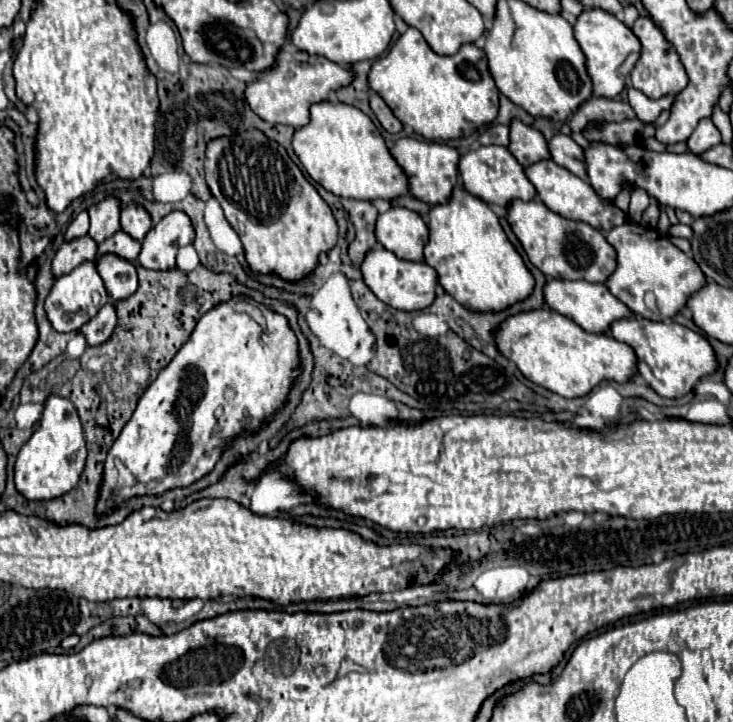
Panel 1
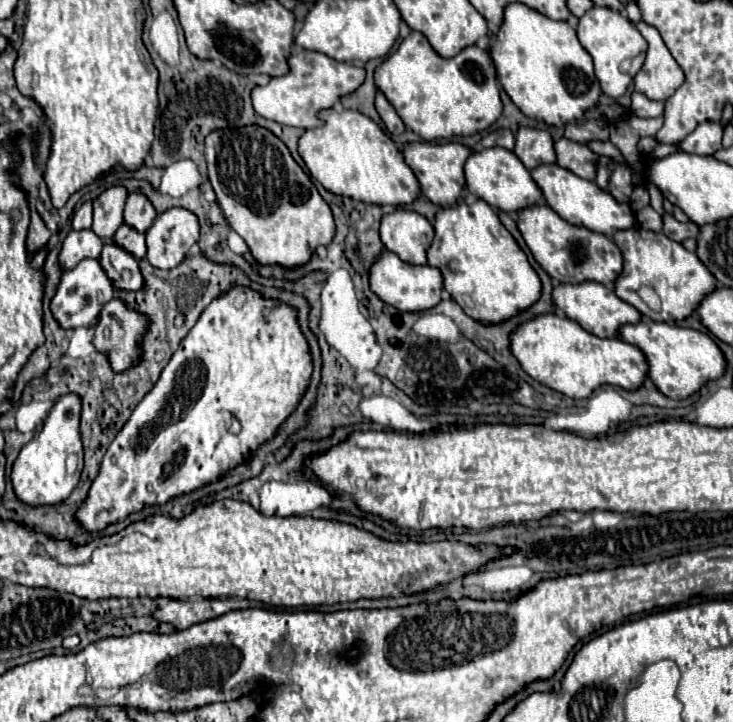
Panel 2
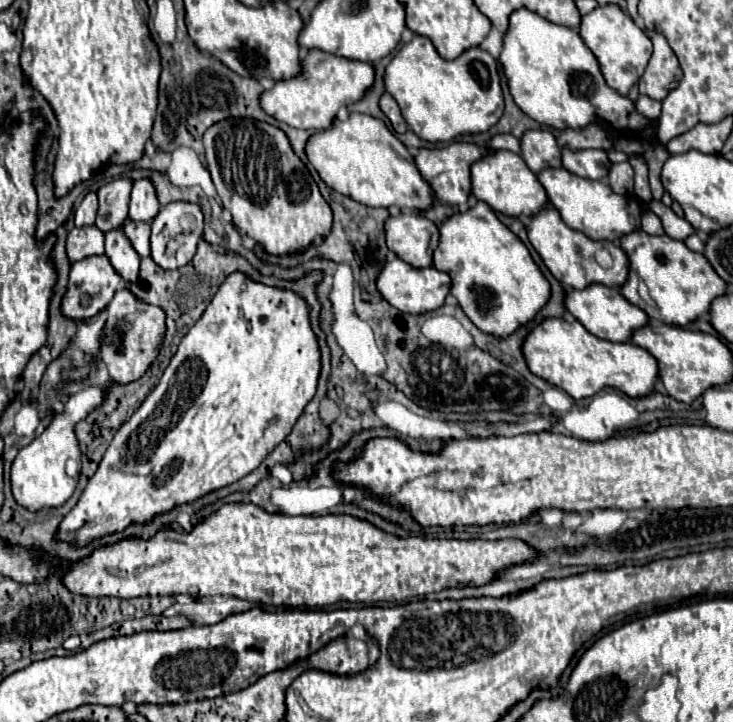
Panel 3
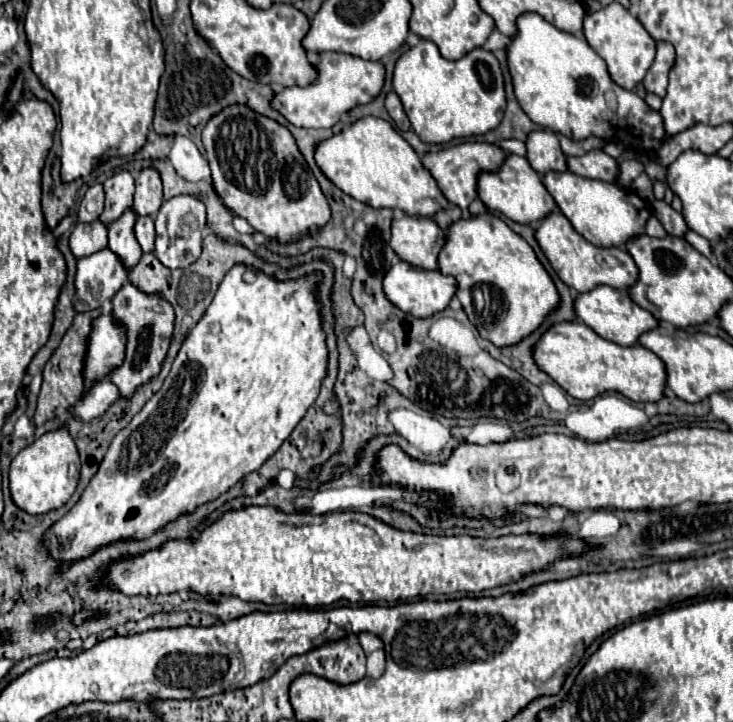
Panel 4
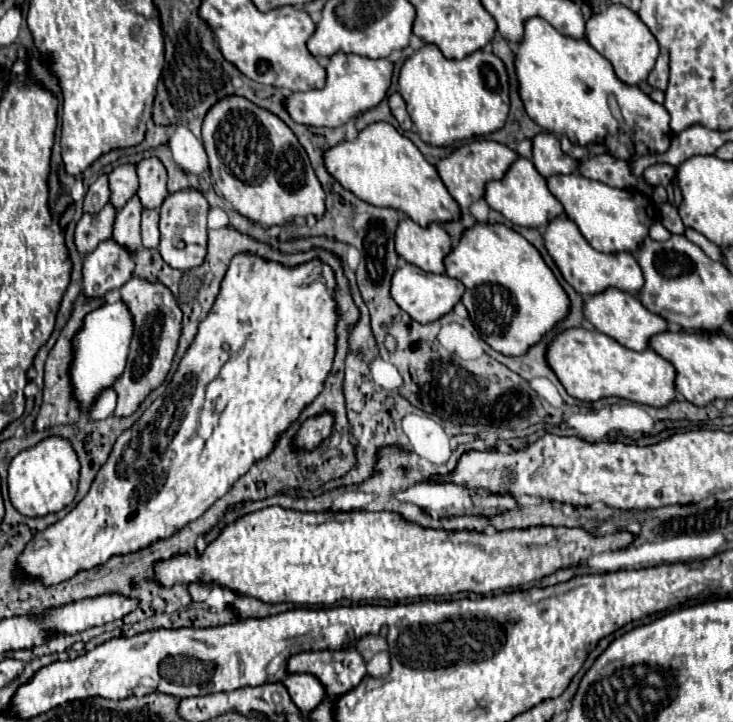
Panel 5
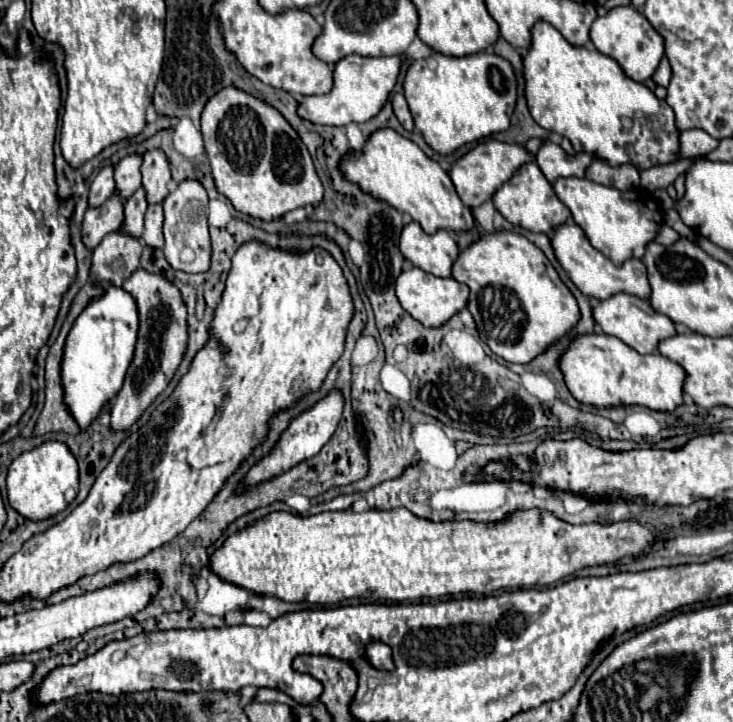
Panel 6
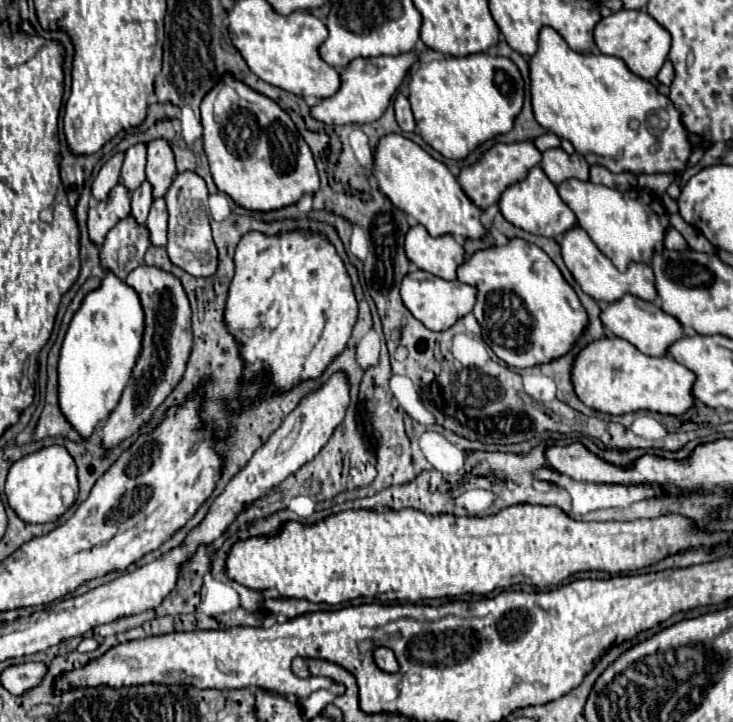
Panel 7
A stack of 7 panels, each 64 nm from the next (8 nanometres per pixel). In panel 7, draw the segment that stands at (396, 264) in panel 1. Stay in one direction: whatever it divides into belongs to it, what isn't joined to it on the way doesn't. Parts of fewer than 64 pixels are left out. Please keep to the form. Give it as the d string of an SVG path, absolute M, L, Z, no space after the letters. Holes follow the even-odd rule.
M414 270L404 276L402 286L400 286L400 296L402 296L404 306L412 312L416 320L420 320L430 330L440 332L440 330L450 328L458 318L462 318L464 314L472 310L472 304L476 300L476 290L458 280L444 280L444 278L432 276L430 272Z

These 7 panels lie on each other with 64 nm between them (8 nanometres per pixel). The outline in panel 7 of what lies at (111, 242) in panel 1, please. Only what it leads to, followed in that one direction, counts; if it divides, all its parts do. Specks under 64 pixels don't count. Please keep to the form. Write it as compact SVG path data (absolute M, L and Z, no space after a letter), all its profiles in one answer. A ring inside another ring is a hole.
M164 198L154 200L150 206L150 214L146 220L146 228L150 232L150 242L154 246L166 246L166 224L168 224L168 212Z

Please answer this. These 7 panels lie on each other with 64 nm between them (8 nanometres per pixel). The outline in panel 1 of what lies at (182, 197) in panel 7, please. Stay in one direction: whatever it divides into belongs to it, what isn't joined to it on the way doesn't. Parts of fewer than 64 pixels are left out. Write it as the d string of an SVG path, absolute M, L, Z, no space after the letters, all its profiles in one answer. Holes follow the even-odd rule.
M184 212L164 216L142 240L136 264L148 270L170 270L176 266L178 248L192 242L192 224Z

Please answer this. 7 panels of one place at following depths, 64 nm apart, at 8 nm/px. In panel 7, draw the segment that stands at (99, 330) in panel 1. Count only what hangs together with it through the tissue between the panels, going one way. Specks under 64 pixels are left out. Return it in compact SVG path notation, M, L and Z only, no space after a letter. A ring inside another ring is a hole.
M138 266L134 268L126 284L136 290L142 310L144 310L144 338L142 338L142 350L136 360L136 366L132 370L132 376L120 396L118 406L110 414L104 432L104 448L112 448L120 444L124 438L132 436L140 426L144 426L152 412L162 404L162 400L172 392L172 388L180 382L186 360L190 356L192 348L192 328L190 328L190 304L186 298L186 292L176 276L168 272L160 272L152 266Z

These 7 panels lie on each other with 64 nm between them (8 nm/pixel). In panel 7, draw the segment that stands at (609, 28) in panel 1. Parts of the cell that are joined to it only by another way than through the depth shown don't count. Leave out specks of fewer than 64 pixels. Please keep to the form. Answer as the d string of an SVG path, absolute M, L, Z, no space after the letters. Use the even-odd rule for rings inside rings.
M626 8L602 18L596 24L594 42L602 54L616 56L616 58L624 60L628 70L644 80L650 80L658 74L658 70L662 68L662 64L668 56L668 48L670 48L668 32L664 28L660 28L652 20L652 16L648 16L642 10L626 10Z

